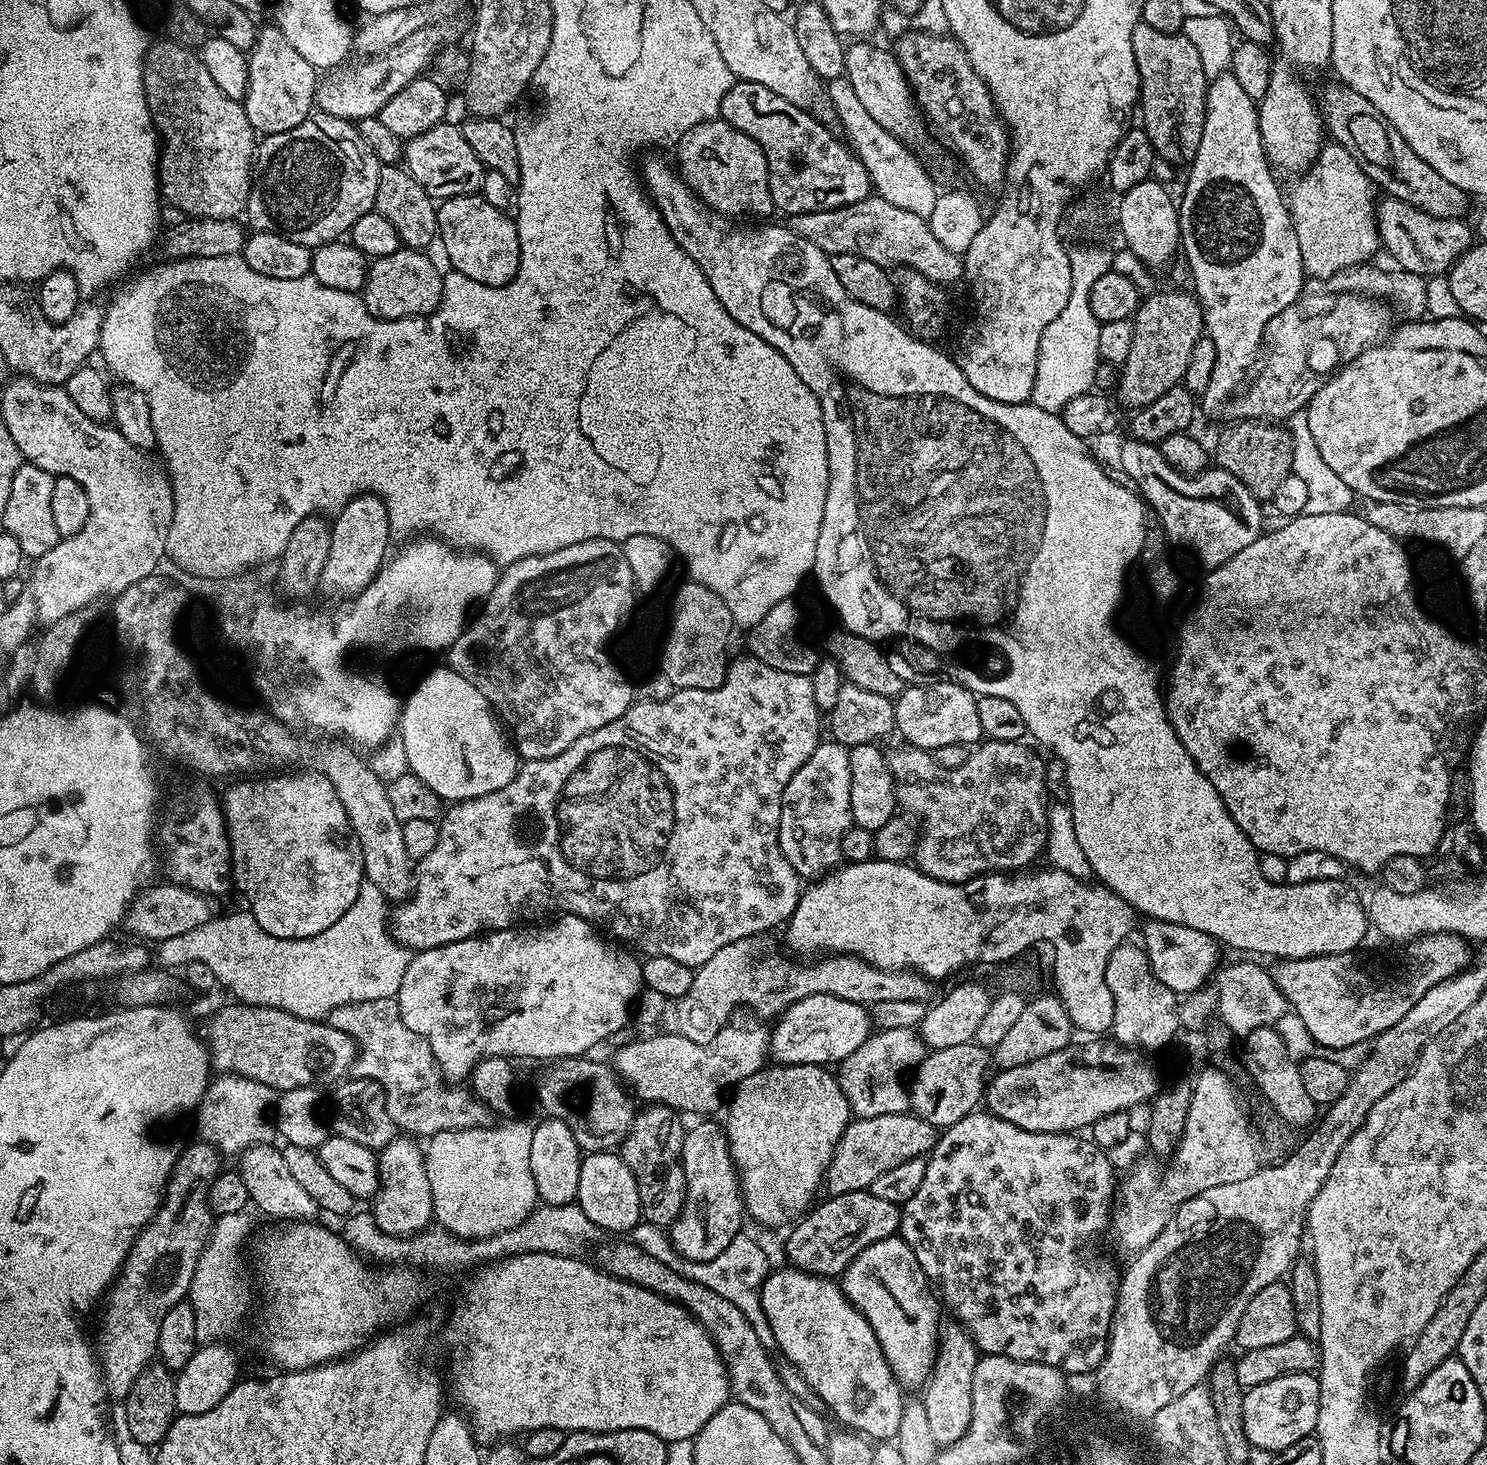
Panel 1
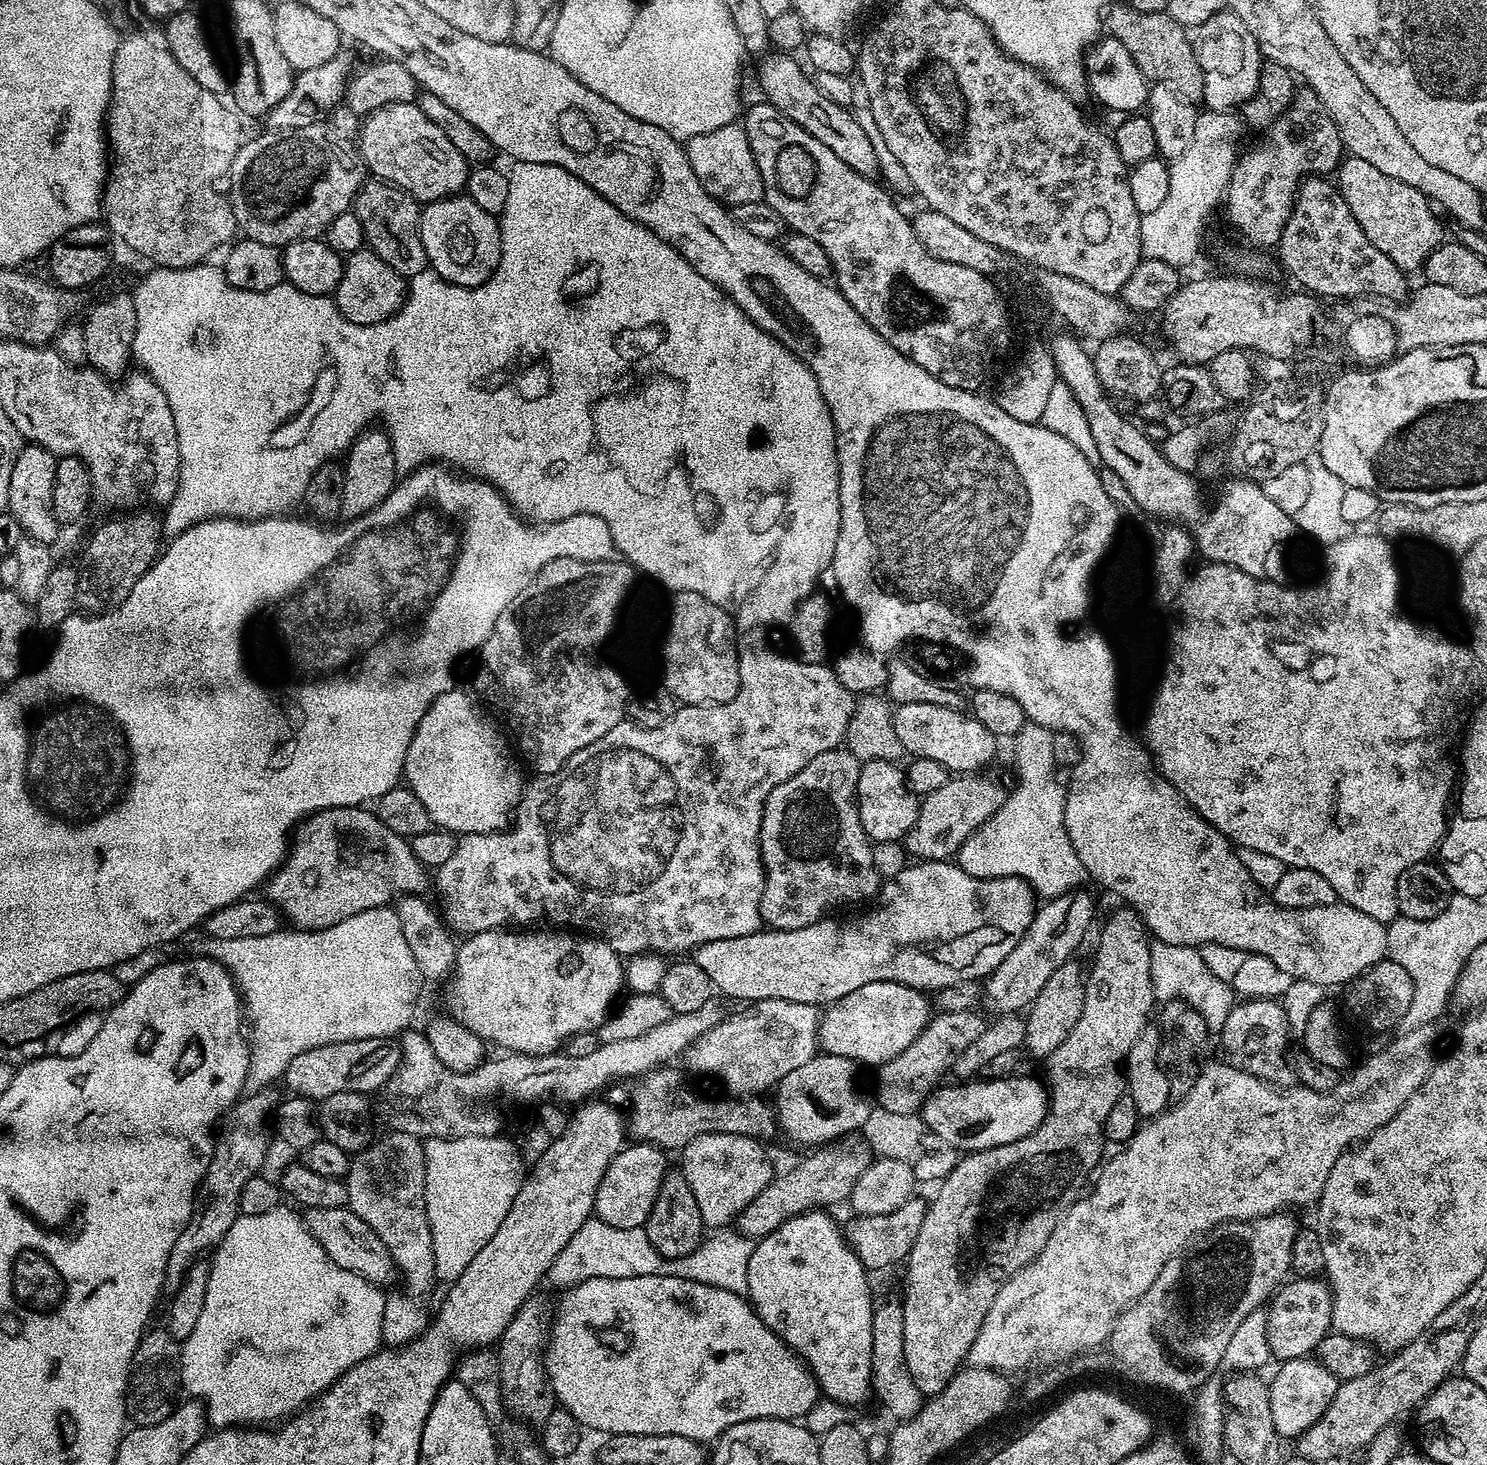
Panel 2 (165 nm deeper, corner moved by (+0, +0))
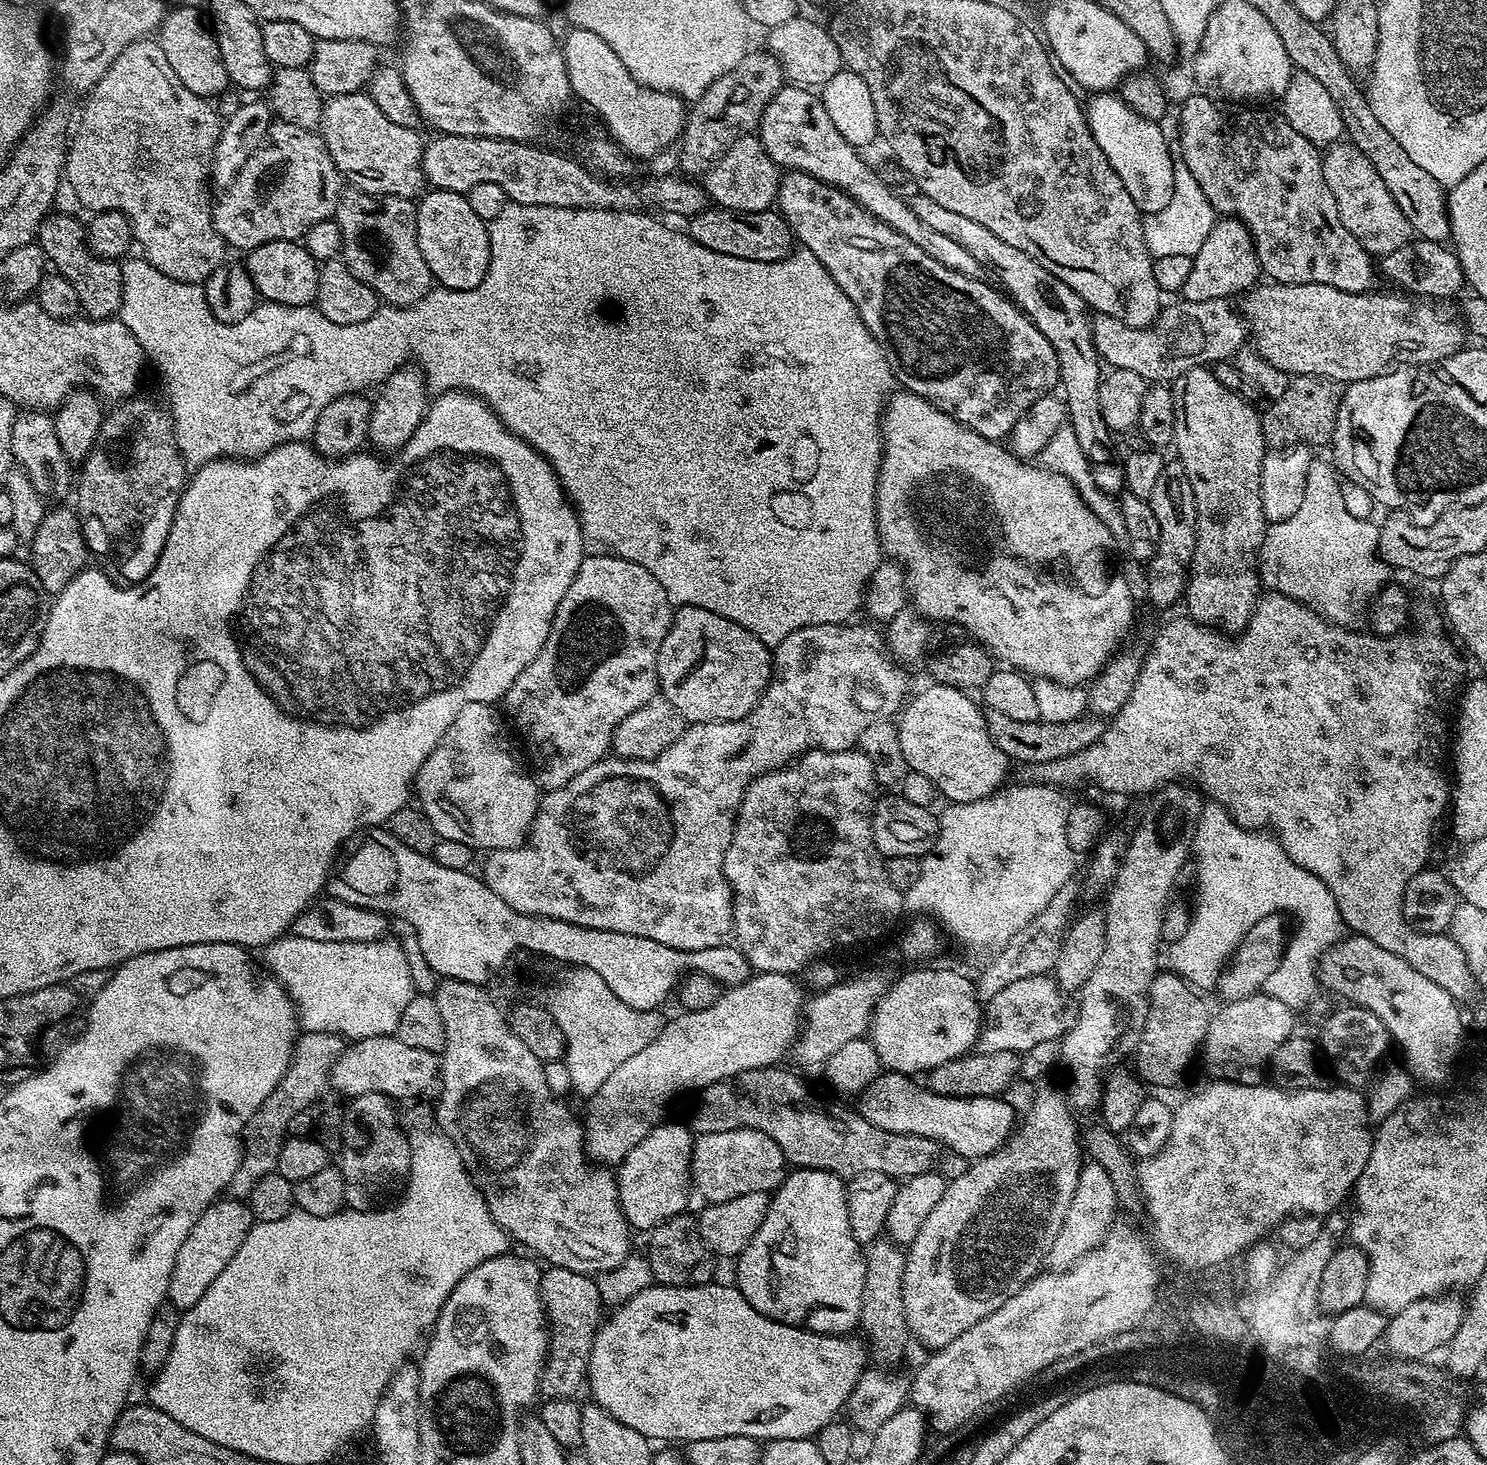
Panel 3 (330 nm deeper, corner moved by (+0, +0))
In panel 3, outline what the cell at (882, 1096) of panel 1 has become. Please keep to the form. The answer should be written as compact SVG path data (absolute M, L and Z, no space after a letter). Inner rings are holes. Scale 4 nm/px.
M1051 975L1030 977L1013 982L986 1002L975 1051L981 1057L995 1057L995 1052L1023 1054L1038 1042L1059 1041L1076 1020L1077 1009L1067 1000L1065 989Z

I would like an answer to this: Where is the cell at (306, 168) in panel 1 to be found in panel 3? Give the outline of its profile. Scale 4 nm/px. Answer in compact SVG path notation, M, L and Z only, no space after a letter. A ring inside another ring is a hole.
M281 123L273 127L270 139L258 149L238 170L234 182L223 189L224 196L215 201L212 210L212 221L229 249L244 248L251 250L266 242L275 240L299 241L314 226L314 222L322 222L335 217L336 207L340 205L342 195L342 177L338 166L334 166L334 158L330 158L328 148L323 139L315 131L295 128L294 125Z

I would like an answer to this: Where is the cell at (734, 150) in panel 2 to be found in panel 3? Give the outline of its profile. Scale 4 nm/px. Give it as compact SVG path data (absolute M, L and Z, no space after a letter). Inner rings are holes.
M759 135L738 138L702 177L702 187L713 205L735 212L767 212L776 204L776 195L782 179L781 169L766 154Z

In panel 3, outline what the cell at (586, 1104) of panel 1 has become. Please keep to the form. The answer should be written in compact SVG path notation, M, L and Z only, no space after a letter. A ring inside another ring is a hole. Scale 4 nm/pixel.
M784 1066L755 1068L731 1076L728 1080L719 1080L703 1088L696 1098L692 1104L692 1113L689 1114L688 1120L686 1119L687 1127L693 1133L718 1134L739 1128L758 1130L769 1136L782 1150L789 1165L796 1168L821 1168L841 1178L860 1176L864 1172L877 1172L893 1178L920 1176L923 1172L931 1172L937 1167L938 1157L942 1152L941 1145L930 1138L887 1132L866 1122L866 1118L862 1118L859 1111L847 1112L844 1108L836 1108L833 1112L828 1112L826 1105L819 1104L810 1093L804 1092L803 1082L794 1073L787 1072Z

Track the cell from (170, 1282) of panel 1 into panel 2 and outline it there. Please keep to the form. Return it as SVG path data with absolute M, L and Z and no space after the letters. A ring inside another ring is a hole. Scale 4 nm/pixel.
M269 1086L253 1091L248 1094L252 1096L245 1095L224 1113L222 1125L224 1124L225 1132L215 1137L210 1166L206 1170L204 1181L196 1189L196 1207L192 1209L192 1217L182 1234L178 1234L174 1250L170 1250L166 1273L169 1281L183 1280L190 1265L195 1264L209 1250L215 1249L216 1245L222 1242L226 1230L234 1226L237 1216L240 1215L238 1198L242 1194L242 1186L246 1186L246 1182L250 1182L250 1178L263 1169L260 1167L268 1156L270 1128L264 1123L267 1120L269 1123L274 1109L282 1099L281 1093L276 1093L276 1090L275 1087Z

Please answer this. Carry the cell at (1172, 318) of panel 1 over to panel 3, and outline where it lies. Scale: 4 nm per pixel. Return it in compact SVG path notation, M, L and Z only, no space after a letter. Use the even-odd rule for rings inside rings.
M1264 282L1259 286L1251 289L1243 297L1244 308L1242 304L1242 315L1246 321L1246 328L1249 333L1256 335L1254 347L1257 352L1262 354L1262 358L1266 358L1266 362L1270 362L1270 366L1274 366L1278 370L1287 372L1289 377L1297 376L1325 376L1331 380L1339 380L1341 382L1351 382L1353 380L1369 380L1370 378L1378 378L1390 374L1399 368L1410 368L1414 364L1433 364L1442 358L1446 358L1450 354L1459 352L1465 347L1466 328L1459 319L1456 320L1452 316L1447 316L1440 308L1435 308L1435 303L1429 302L1424 298L1409 299L1407 295L1392 292L1376 292L1377 290L1369 290L1366 292L1343 292L1334 286L1322 286L1321 284L1306 285L1290 285L1277 284L1275 282Z

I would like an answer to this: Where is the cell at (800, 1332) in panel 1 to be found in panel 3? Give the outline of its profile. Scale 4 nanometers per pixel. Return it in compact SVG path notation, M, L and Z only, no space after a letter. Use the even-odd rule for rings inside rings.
M796 1168L771 1193L766 1218L735 1261L735 1287L763 1316L783 1324L807 1325L816 1334L845 1334L860 1322L862 1282L866 1278L865 1249L852 1237L845 1181L821 1168Z

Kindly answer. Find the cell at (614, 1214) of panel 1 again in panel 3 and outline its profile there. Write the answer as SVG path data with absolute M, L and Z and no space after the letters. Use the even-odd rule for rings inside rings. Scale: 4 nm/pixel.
M661 1122L657 1128L650 1130L630 1154L626 1154L624 1161L618 1165L618 1171L615 1173L618 1194L620 1195L620 1205L624 1211L624 1216L628 1219L629 1225L633 1229L644 1228L651 1230L666 1222L670 1218L681 1215L688 1204L688 1192L693 1191L692 1187L692 1142L693 1133L689 1131L683 1123L668 1124Z

